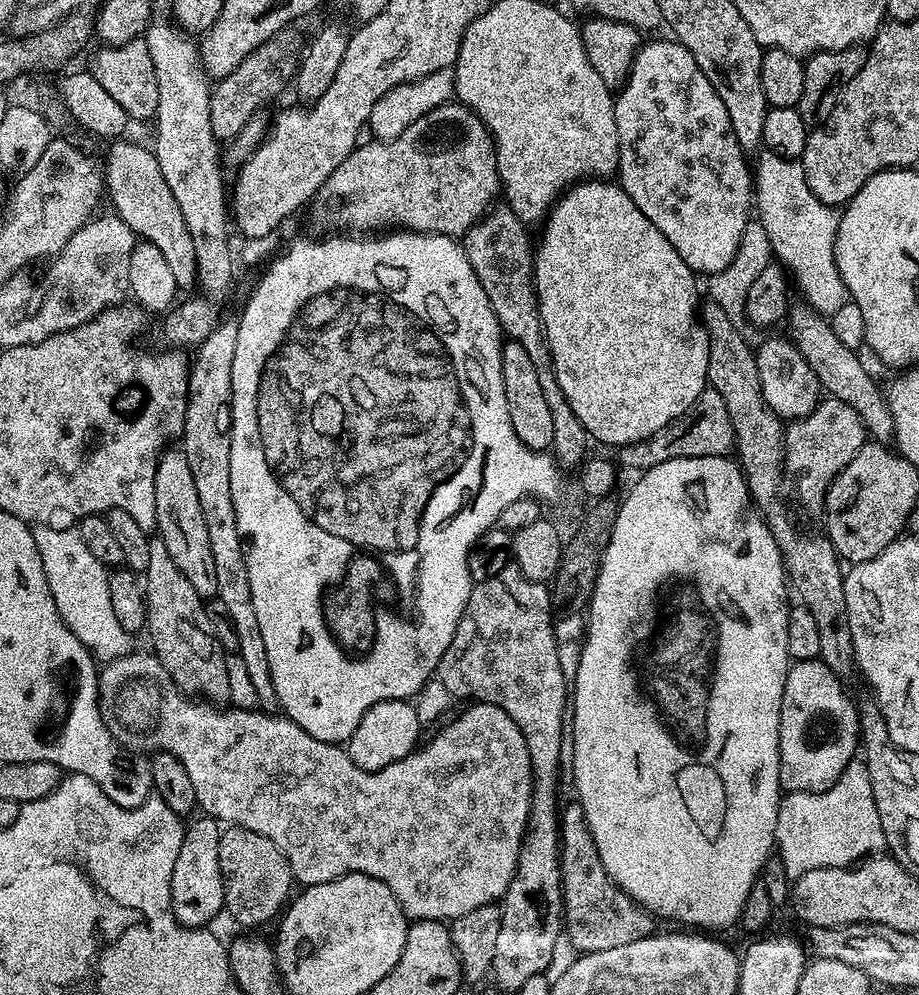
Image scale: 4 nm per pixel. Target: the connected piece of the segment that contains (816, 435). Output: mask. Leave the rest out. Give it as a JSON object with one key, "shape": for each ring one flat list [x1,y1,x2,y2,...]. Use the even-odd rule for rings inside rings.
{"shape":[[821,399,810,415,795,419,785,427,784,470,791,487,792,484,796,487,796,496,806,511,819,513,823,509,824,496,834,478,865,443,862,418,841,400]]}

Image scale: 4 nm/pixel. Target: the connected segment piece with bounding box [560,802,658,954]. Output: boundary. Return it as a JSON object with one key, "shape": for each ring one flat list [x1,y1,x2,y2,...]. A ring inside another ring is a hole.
{"shape":[[578,802,560,808,560,889,564,892,562,928,577,953,614,950,614,946,627,946,657,931,657,917,631,900,606,874]]}

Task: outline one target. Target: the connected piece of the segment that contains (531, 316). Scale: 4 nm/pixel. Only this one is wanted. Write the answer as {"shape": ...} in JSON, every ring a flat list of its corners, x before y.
{"shape":[[493,207,491,211,480,217,462,237,462,247,470,266,474,266,474,274,478,274,478,282,482,282,482,290,486,290,486,298,490,298,490,306,500,323,501,333,507,339,518,342,530,354,530,362,538,372,538,383,542,386,542,394,546,396,546,406,550,406,550,415,554,418,554,442,551,451,555,459,561,465,575,464,579,465,585,459,590,437,588,431,578,422,574,410,566,402,562,390,558,386,556,376,552,373,552,355,548,349,548,340,544,337,544,324,540,321,540,307,536,301,536,286,532,283,532,257,530,244,528,248,529,229,514,215,507,207]]}

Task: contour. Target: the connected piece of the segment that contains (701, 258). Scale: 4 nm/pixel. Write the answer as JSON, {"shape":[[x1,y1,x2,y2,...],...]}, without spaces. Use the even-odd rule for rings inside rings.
{"shape":[[667,39,652,40,649,44,648,41,641,43,632,68,628,71,628,79,624,81,615,97,614,118,618,126,618,150,620,151,618,183,626,194,630,194,634,206,638,206,638,210,642,210,642,214,646,214,646,218,650,218,650,222,654,222,654,226,658,226,658,230,662,230,662,234,666,234,666,242,670,242,670,246,674,246,674,250,678,250,678,258,682,258,682,262,686,262,686,266,690,266,692,271,697,274,721,272,726,270,726,266,730,266,730,262,738,250,742,230,748,225,750,209,754,204,754,176,750,171,749,161,748,164,744,161,746,153,740,147,738,138,734,134,730,114,726,114,726,106,722,102,722,98,718,98,714,86,710,86,710,78,706,78,706,74,702,74,698,62,694,62,694,54,690,54,690,50,686,50,686,46,682,46,675,39]]}

